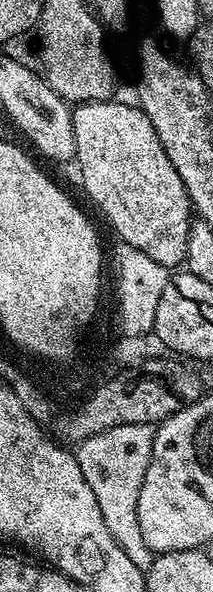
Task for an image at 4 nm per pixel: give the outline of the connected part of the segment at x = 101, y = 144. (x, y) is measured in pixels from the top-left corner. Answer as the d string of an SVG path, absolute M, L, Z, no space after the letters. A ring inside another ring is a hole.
M113 99L75 106L72 122L76 140L75 160L80 161L80 177L84 180L89 199L104 212L105 219L112 224L113 231L121 237L124 245L150 255L150 259L165 267L179 266L186 255L188 232L194 220L192 200L188 198L186 187L178 171L174 171L174 163L170 163L148 116L135 104L123 105L119 99Z

